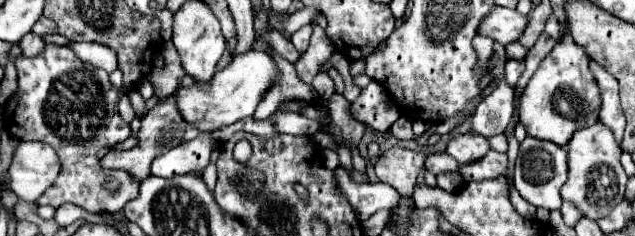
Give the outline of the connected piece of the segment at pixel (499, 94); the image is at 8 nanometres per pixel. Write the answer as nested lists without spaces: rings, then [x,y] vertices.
[[[493,71],[497,87],[475,109],[471,119],[471,133],[481,137],[493,137],[505,133],[513,117],[513,87],[505,81],[503,71]]]

